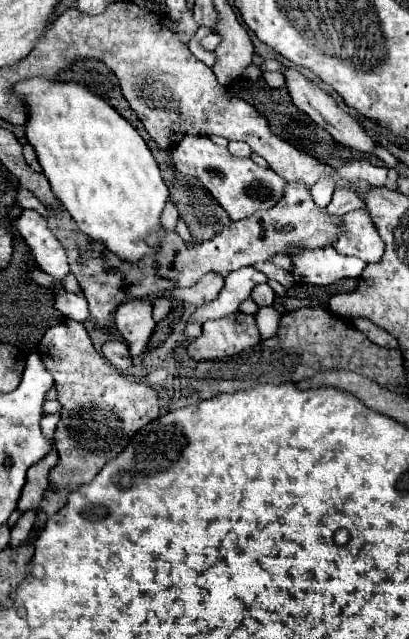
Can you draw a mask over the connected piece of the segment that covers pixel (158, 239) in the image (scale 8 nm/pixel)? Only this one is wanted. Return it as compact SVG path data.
M290 183L286 187L286 195L280 199L278 205L266 211L256 211L254 217L250 219L230 223L230 227L224 227L222 233L216 235L212 241L188 246L176 231L166 231L164 227L158 227L158 231L146 237L146 243L150 247L158 247L158 251L154 255L146 255L136 263L130 263L130 261L118 259L118 255L108 251L102 243L96 243L94 239L86 237L60 203L48 209L28 189L18 191L16 203L20 209L38 211L48 221L50 231L58 237L58 241L66 249L70 271L80 283L80 289L90 305L90 315L100 327L106 325L108 317L124 301L140 299L140 297L146 299L178 287L190 287L210 271L226 277L230 271L236 271L240 267L254 265L258 261L268 261L276 253L288 255L288 249L292 245L296 247L332 245L334 239L338 239L340 221L342 221L342 219L330 219L324 213L324 209L316 207L312 201L310 189L306 189L306 185Z

